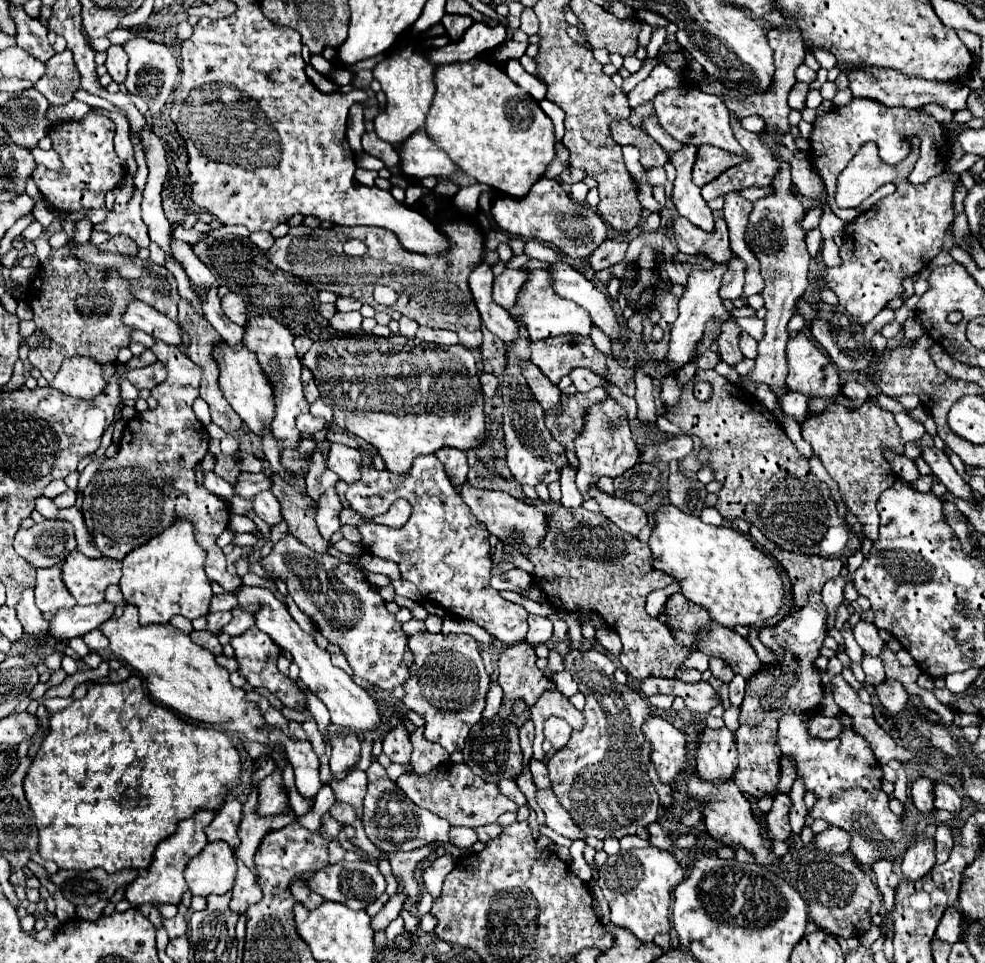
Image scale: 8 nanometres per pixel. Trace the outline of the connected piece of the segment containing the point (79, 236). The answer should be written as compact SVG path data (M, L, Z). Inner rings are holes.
M78 221L74 223L74 241L88 241L90 239L90 231L92 231L92 225L90 221Z

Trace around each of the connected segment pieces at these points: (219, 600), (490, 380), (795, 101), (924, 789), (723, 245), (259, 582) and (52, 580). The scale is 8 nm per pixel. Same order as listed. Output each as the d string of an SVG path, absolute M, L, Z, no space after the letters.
M220 593L220 595L214 595L212 597L212 603L210 603L210 613L216 613L216 611L230 611L232 607L236 607L236 597L234 593Z
M482 373L480 375L480 383L482 383L482 391L486 397L494 397L496 387L498 387L498 379L492 373Z
M796 83L796 85L792 87L792 93L788 95L788 105L790 105L792 109L802 111L802 109L804 109L806 95L808 95L808 85L806 85L806 83Z
M926 777L914 779L912 787L912 801L920 813L932 813L934 811L934 793L932 793L932 781Z
M678 217L674 219L674 239L680 253L688 255L704 255L710 261L728 261L733 259L730 253L730 241L727 225L724 219L716 220L713 232L707 233L692 225L688 219Z
M251 572L246 574L244 577L242 577L242 584L248 585L248 586L265 587L265 588L270 589L272 592L274 592L277 589L276 586L272 582L264 578L261 578Z
M60 565L38 569L36 575L36 605L42 613L56 613L62 607L74 607L76 601L72 601L72 595L68 593L62 577L60 577Z

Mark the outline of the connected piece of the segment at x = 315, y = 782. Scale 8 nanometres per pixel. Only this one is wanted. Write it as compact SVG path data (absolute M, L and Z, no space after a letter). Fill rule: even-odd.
M270 729L270 741L276 743L278 747L284 745L286 757L288 757L290 765L294 767L298 793L304 799L314 801L318 789L322 787L322 781L320 781L320 761L316 757L312 745L308 741L292 741L278 729Z

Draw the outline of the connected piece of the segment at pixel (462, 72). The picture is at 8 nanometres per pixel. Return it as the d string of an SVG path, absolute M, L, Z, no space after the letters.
M472 59L468 63L450 63L440 65L434 75L436 95L432 107L425 119L425 130L428 137L448 153L448 157L478 183L490 185L492 189L520 199L530 193L530 187L544 177L544 171L556 155L556 139L552 135L552 121L540 109L538 101L520 89L500 67L490 65L484 59Z

